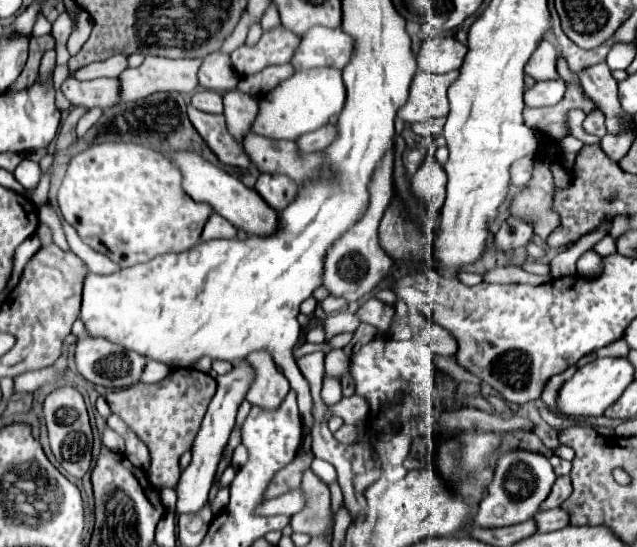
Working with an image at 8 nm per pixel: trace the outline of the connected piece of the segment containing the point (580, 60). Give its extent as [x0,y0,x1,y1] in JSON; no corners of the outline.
[552,23,614,75]

